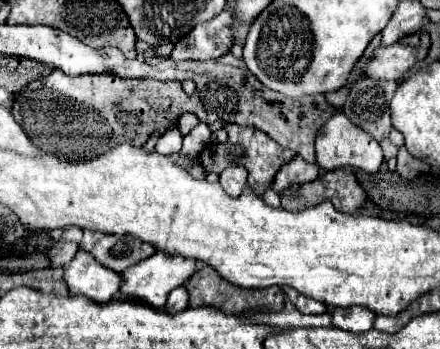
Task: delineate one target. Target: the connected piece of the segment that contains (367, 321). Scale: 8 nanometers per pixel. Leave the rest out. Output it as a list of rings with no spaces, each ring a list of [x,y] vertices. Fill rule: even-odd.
[[[356,305],[356,307],[346,307],[346,309],[336,307],[330,311],[330,317],[332,317],[332,325],[338,329],[352,331],[352,333],[364,333],[372,329],[376,313],[366,307]]]

